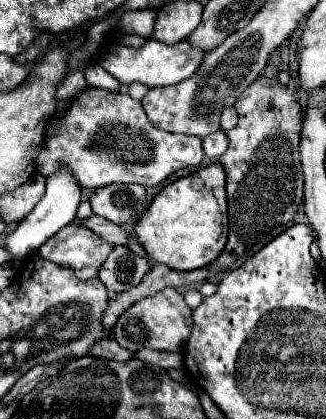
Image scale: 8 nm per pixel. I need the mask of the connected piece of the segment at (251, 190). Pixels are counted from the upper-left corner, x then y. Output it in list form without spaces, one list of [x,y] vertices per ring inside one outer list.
[[[284,46],[276,48],[264,68],[264,72],[252,82],[234,104],[238,112],[238,124],[228,132],[228,150],[220,158],[226,172],[226,192],[228,192],[228,216],[230,216],[230,236],[222,254],[206,268],[178,272],[164,264],[154,264],[152,270],[142,278],[134,290],[114,294],[110,298],[108,310],[102,316],[106,328],[112,328],[118,316],[128,310],[134,302],[152,296],[168,286],[182,288],[190,284],[200,284],[216,272],[228,272],[240,266],[244,260],[254,256],[270,240],[282,234],[292,222],[298,206],[302,204],[302,170],[300,170],[300,130],[302,130],[302,106],[298,94],[288,86],[278,82],[278,70],[282,68],[280,56]]]

